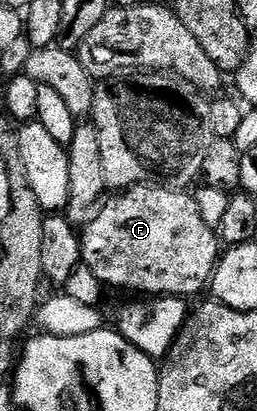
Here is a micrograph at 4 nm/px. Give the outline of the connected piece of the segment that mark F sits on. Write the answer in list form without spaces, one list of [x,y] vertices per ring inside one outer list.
[[[140,186],[112,195],[82,229],[83,264],[93,270],[108,289],[140,292],[143,298],[192,298],[202,288],[204,291],[210,285],[211,275],[219,262],[221,241],[216,229],[205,226],[205,218],[201,218],[194,199],[187,195],[186,191],[166,186]]]

